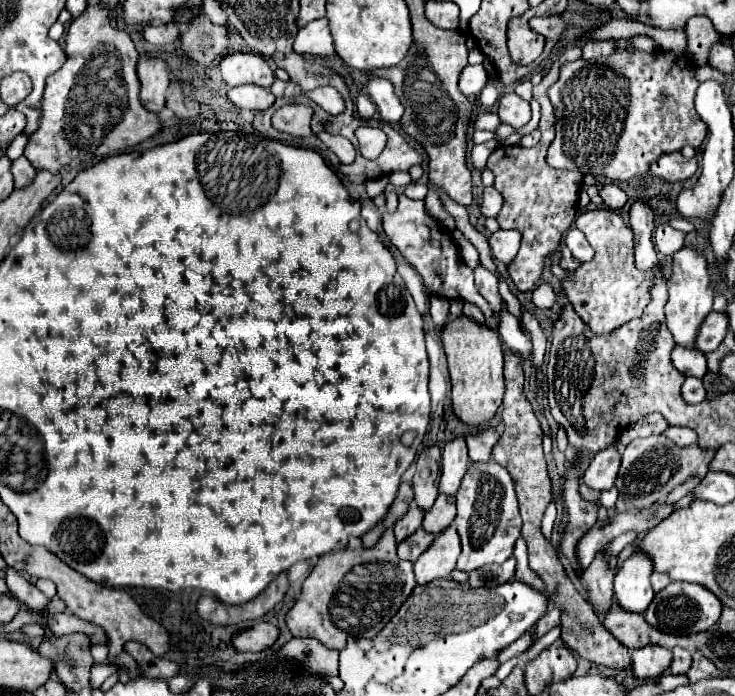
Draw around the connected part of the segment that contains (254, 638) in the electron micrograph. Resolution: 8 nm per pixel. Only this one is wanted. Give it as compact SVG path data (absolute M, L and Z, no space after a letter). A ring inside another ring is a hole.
M256 623L246 631L240 631L232 637L236 651L266 651L278 639L280 629L272 623Z

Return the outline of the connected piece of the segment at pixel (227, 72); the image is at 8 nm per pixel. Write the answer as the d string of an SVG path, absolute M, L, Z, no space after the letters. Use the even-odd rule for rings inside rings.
M232 53L220 61L220 75L230 85L254 83L260 87L270 87L274 83L274 73L268 61L258 53Z

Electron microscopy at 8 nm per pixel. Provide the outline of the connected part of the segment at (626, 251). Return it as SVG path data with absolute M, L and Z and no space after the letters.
M592 209L592 211L584 211L578 215L576 219L576 227L586 235L588 243L592 243L596 255L592 261L582 263L578 269L574 271L564 271L566 277L560 279L562 283L562 293L568 297L568 301L574 305L576 313L580 315L580 319L590 327L592 333L602 335L602 333L612 333L614 329L622 327L626 321L632 321L636 317L640 317L644 313L644 307L652 301L652 285L654 285L654 275L650 271L640 271L634 263L634 233L632 229L622 221L622 217L612 211L612 209Z

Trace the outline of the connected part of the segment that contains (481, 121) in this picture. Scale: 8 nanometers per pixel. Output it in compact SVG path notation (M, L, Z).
M480 113L474 121L474 129L484 129L484 131L494 131L500 125L500 119L496 113Z

